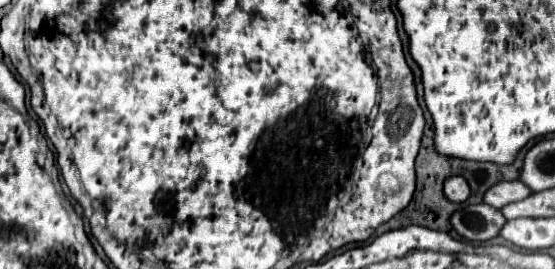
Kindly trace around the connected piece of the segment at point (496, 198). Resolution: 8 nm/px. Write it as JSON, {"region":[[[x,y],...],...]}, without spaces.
{"region":[[[513,180],[513,182],[497,182],[495,186],[491,186],[485,196],[483,196],[483,202],[493,206],[493,208],[503,208],[505,204],[511,204],[511,202],[517,202],[517,200],[523,200],[527,198],[531,192],[523,186],[523,182],[519,180]]]}

